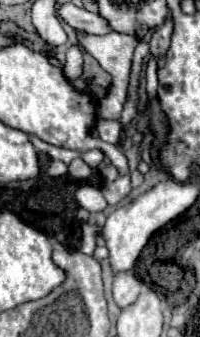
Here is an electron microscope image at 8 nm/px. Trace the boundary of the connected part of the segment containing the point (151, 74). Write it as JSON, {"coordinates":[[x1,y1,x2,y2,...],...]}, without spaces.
{"coordinates":[[151,55,151,59,149,59,149,63,147,63,145,78,148,95,157,98,157,89,159,86,157,77,157,57,153,57,153,55]]}

